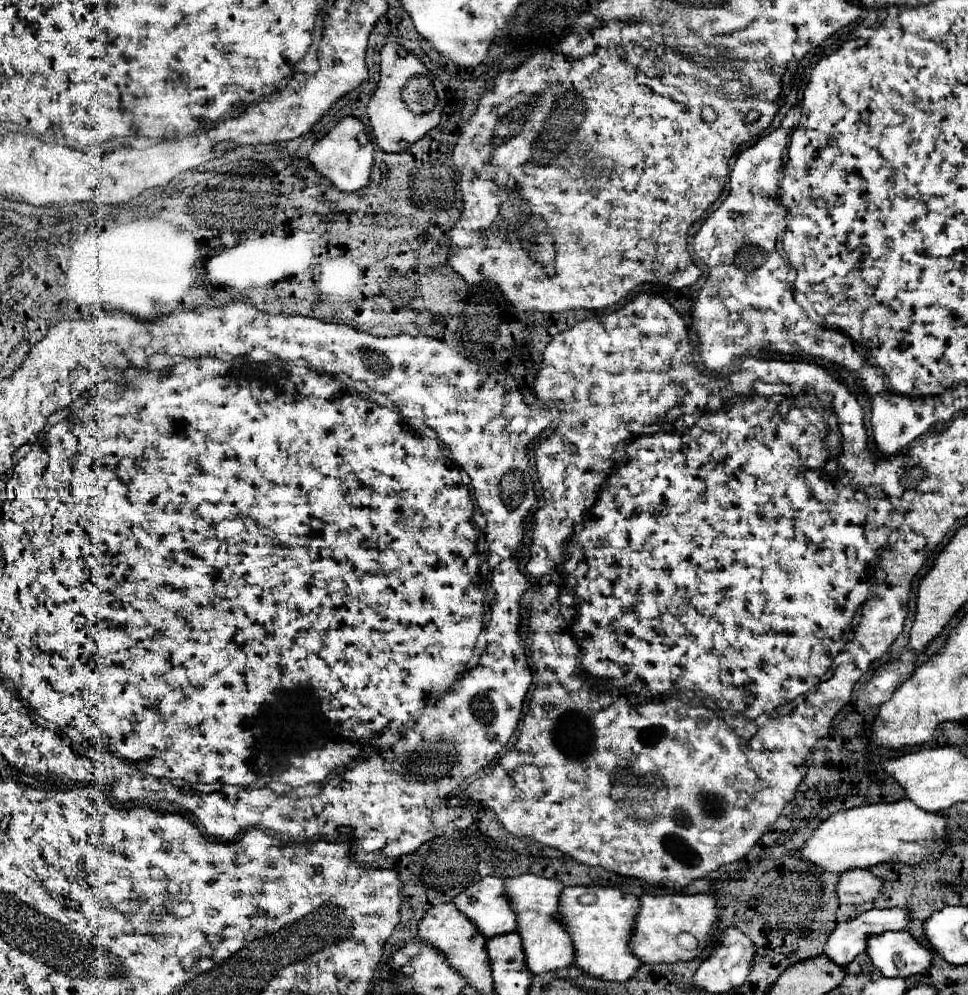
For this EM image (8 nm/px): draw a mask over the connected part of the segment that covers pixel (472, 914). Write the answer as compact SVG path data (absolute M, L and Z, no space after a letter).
M486 876L454 898L458 910L462 910L486 938L518 930L502 882L504 878Z

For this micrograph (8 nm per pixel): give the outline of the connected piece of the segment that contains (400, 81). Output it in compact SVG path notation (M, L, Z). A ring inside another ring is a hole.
M386 44L380 52L382 56L382 64L380 64L380 82L378 82L378 88L368 104L368 118L370 118L370 126L372 126L372 132L376 136L376 142L378 146L384 150L384 152L404 152L408 150L416 140L420 140L426 132L430 132L434 126L438 126L440 122L440 112L442 108L434 108L430 110L428 114L412 114L406 104L402 102L400 98L400 92L402 92L402 86L406 84L406 80L414 74L428 74L428 68L424 66L424 62L408 52L408 56L400 56L398 52L398 46L400 44Z

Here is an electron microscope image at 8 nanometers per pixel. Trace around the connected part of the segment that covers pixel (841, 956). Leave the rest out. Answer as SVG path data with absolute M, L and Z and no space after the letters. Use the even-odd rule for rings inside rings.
M872 908L854 920L838 924L826 942L824 954L838 966L846 966L866 950L868 938L888 930L898 930L898 926L908 926L910 922L910 908Z

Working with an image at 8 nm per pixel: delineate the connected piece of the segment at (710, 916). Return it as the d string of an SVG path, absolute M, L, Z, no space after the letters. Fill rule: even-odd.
M666 894L666 896L642 896L640 898L640 912L636 918L636 928L630 938L632 952L646 964L674 964L674 962L688 962L700 956L700 952L714 944L720 936L718 924L720 922L720 906L718 900L710 894ZM680 934L692 934L698 942L698 948L682 948L678 944Z

